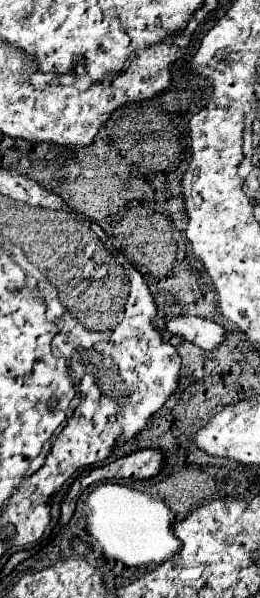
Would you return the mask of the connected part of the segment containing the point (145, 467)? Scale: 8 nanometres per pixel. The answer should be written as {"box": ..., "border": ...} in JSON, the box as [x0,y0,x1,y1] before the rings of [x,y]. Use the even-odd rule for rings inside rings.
{"box":[78,450,162,490],"border":[[[136,450],[124,458],[114,460],[112,464],[82,472],[78,476],[81,488],[84,490],[92,483],[98,480],[120,480],[120,478],[132,478],[134,480],[144,480],[144,478],[152,478],[160,472],[162,468],[162,454],[160,450]]]}

